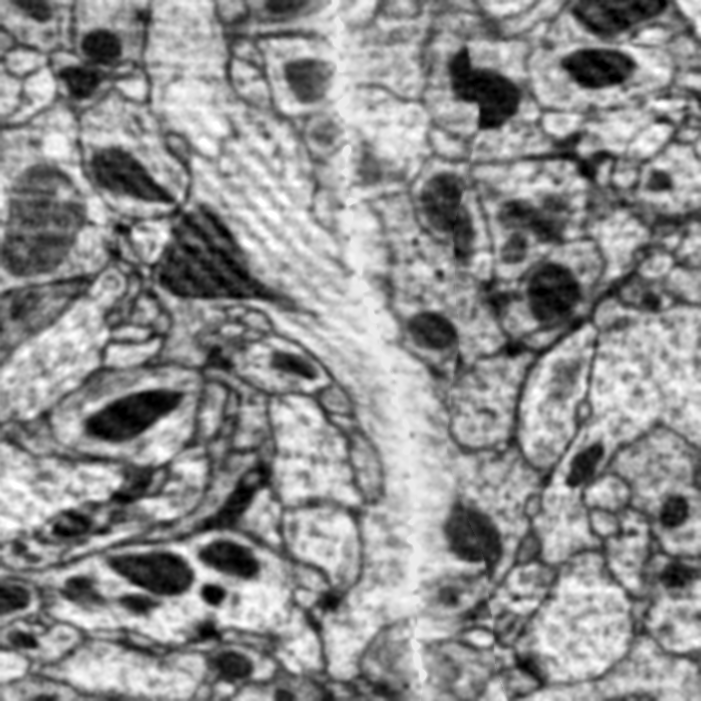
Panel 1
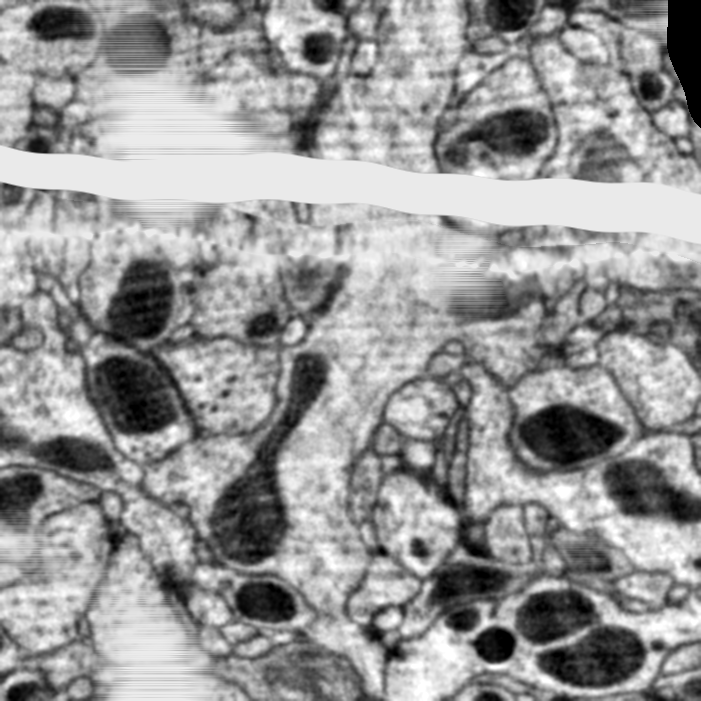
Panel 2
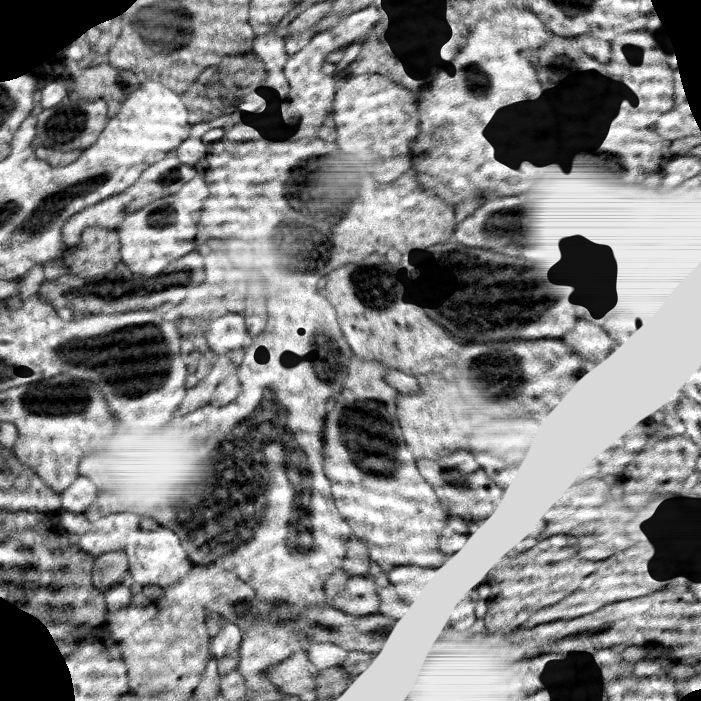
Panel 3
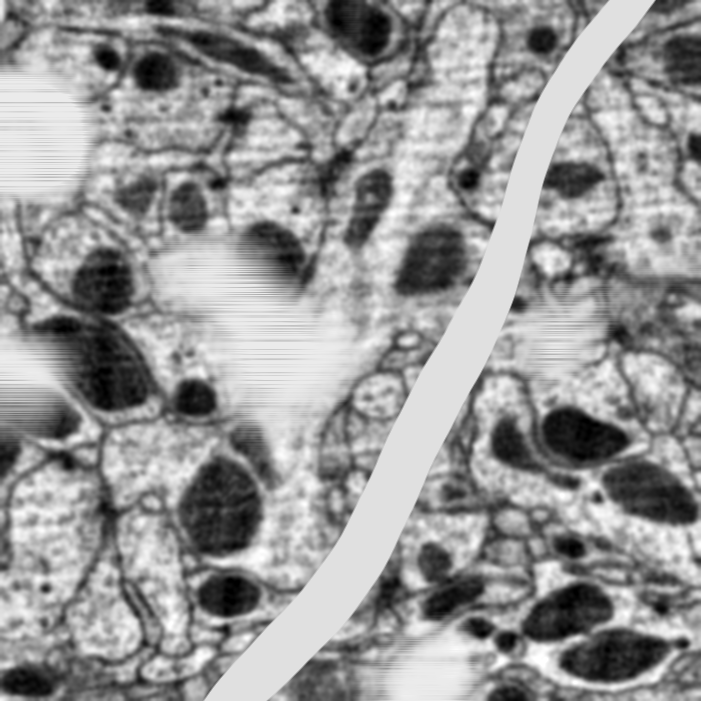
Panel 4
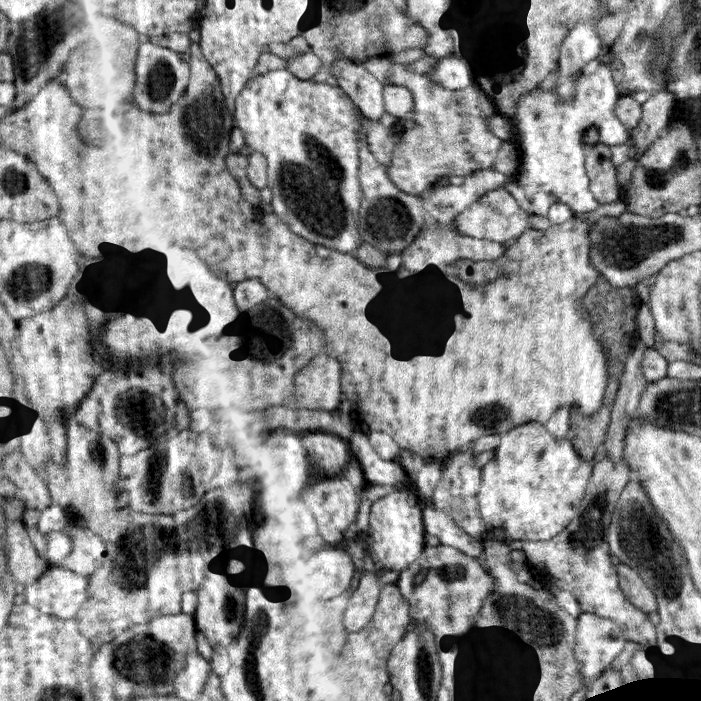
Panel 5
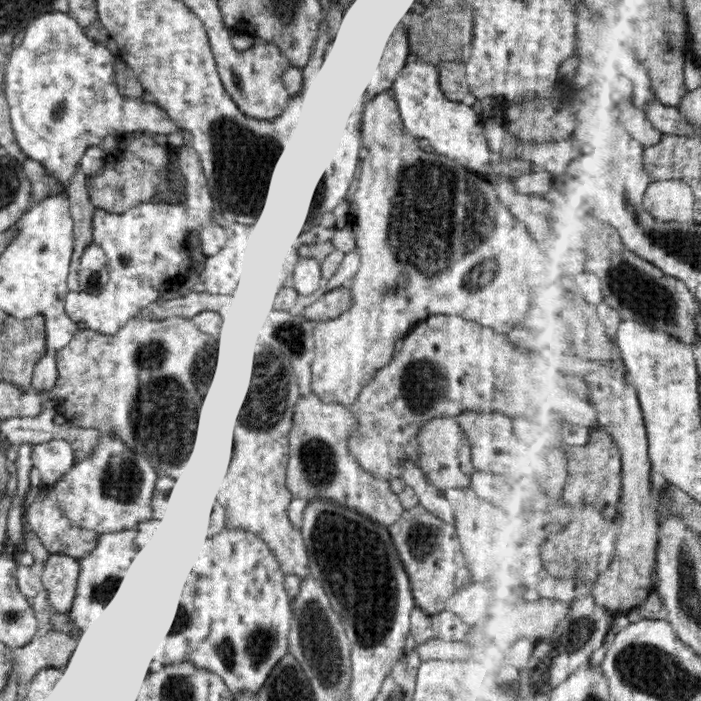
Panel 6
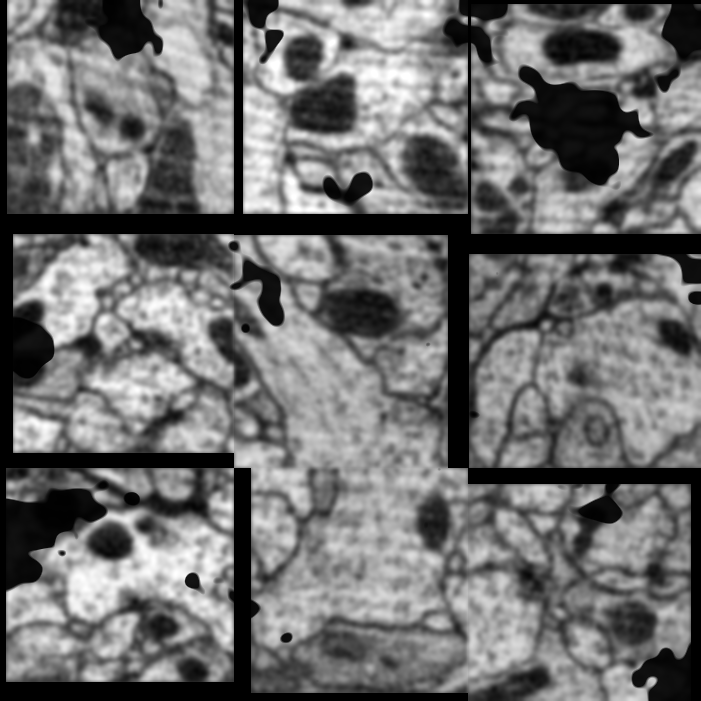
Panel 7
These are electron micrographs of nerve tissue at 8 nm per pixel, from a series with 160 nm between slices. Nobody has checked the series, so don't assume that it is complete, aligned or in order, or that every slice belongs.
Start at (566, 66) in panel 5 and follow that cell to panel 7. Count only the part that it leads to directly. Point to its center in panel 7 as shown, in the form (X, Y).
(30, 602)

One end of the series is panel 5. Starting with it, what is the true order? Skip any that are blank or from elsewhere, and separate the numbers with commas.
5, 7, 1, 2, 4, 3, 6

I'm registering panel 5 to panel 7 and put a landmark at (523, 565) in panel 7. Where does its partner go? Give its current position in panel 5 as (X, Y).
(473, 525)

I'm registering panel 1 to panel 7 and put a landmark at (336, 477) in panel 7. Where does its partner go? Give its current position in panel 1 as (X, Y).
(389, 482)

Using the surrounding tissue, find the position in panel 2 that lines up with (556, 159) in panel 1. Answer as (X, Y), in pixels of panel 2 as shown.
(76, 117)

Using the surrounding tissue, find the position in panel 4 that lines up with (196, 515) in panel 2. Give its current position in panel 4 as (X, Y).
(166, 501)

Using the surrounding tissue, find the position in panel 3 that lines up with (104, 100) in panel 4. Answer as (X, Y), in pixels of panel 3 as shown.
(600, 561)

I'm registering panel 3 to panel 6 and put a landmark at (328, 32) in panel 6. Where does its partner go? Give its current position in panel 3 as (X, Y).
(43, 512)

